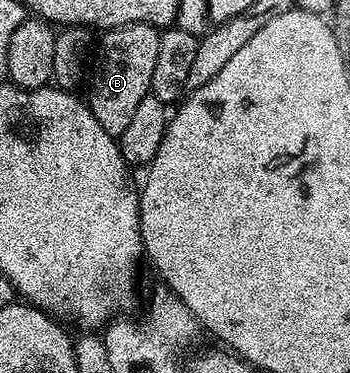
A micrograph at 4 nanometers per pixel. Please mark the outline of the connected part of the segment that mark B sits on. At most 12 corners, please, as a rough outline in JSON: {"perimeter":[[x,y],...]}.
{"perimeter":[[152,25],[105,30],[84,100],[117,139],[151,96]]}

